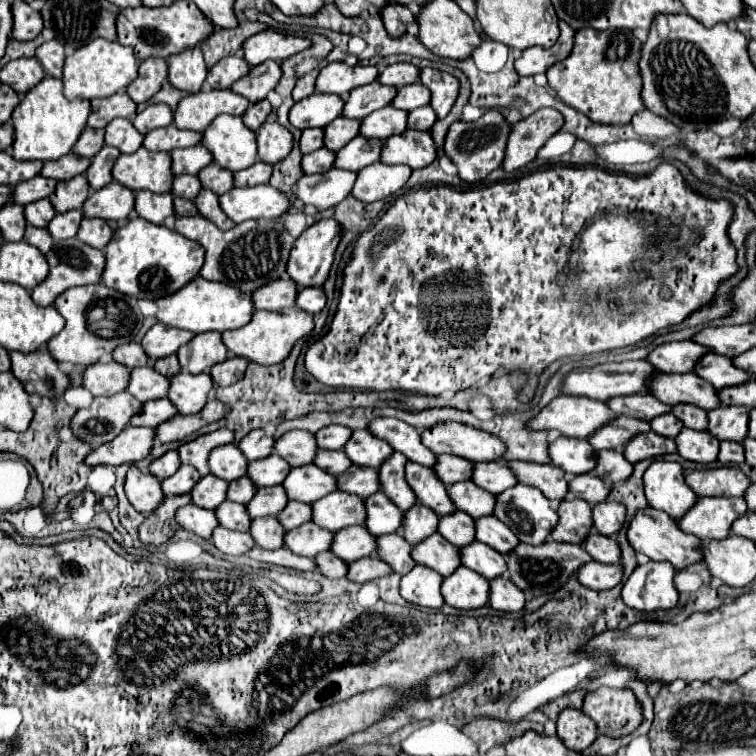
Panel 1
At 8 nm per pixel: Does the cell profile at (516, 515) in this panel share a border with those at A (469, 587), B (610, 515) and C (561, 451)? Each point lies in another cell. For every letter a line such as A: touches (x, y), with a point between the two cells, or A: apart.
A: apart
B: apart
C: apart

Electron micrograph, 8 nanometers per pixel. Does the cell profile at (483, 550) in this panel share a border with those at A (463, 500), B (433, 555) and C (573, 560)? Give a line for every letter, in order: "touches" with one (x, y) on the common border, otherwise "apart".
A: apart
B: touches (460, 557)
C: touches (506, 564)

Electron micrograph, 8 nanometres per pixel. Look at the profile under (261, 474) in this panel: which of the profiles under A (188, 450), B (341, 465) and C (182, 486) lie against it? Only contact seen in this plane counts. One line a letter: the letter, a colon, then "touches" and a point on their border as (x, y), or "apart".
A: apart
B: apart
C: apart

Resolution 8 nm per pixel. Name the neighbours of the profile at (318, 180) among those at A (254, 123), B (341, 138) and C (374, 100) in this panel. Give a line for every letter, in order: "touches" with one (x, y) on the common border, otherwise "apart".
A: apart
B: apart
C: apart

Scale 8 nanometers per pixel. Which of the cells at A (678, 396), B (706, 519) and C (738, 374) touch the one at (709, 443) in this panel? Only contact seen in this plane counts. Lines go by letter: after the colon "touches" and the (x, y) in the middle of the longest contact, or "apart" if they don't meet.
A: apart
B: apart
C: apart

